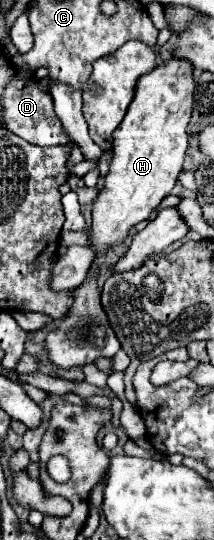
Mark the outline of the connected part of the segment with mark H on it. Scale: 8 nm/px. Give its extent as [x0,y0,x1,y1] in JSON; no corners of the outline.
[90,56,194,254]

